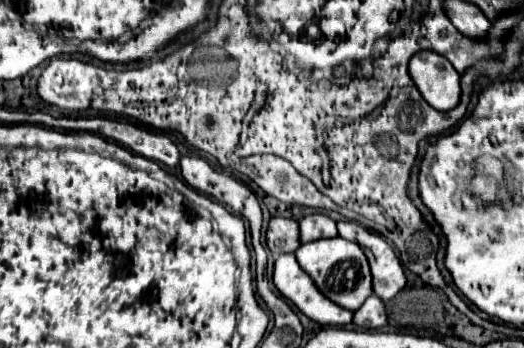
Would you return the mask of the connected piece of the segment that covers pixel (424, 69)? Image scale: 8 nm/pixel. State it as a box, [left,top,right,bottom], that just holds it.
[409,50,459,112]

